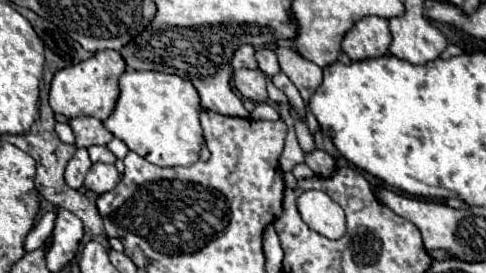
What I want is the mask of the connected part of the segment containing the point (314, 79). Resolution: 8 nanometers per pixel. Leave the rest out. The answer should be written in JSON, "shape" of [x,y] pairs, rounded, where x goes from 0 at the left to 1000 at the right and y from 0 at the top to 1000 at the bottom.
{"shape":[[[568,172],[564,179],[572,201],[572,231],[576,253],[593,275],[593,289],[609,311],[609,326],[617,333],[621,363],[630,385],[630,451],[634,451],[640,491],[658,473],[656,451],[636,396],[636,370],[642,341],[654,326],[654,311],[663,304],[663,253],[654,238],[646,238],[642,223],[617,209],[613,194],[605,194],[601,179],[588,172]]]}

